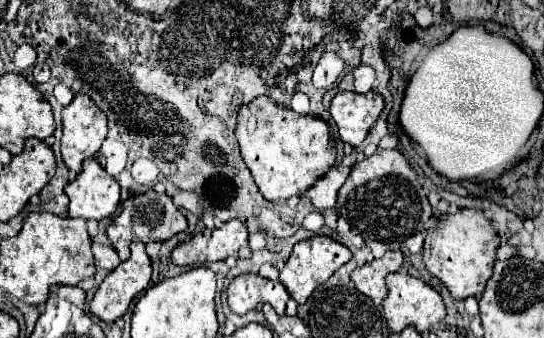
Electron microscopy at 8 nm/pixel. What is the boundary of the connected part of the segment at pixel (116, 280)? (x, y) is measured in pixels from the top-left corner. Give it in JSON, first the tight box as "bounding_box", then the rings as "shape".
{"bounding_box":[90,240,152,322],"shape":[[[134,240],[132,246],[130,246],[130,258],[126,262],[120,262],[118,268],[114,268],[106,278],[104,282],[98,286],[92,302],[90,302],[90,312],[94,316],[98,316],[102,322],[114,322],[116,318],[124,316],[124,312],[128,310],[130,302],[142,292],[148,288],[150,284],[150,276],[152,276],[152,264],[150,264],[150,258],[146,256],[144,252],[144,242],[140,240]]]}

